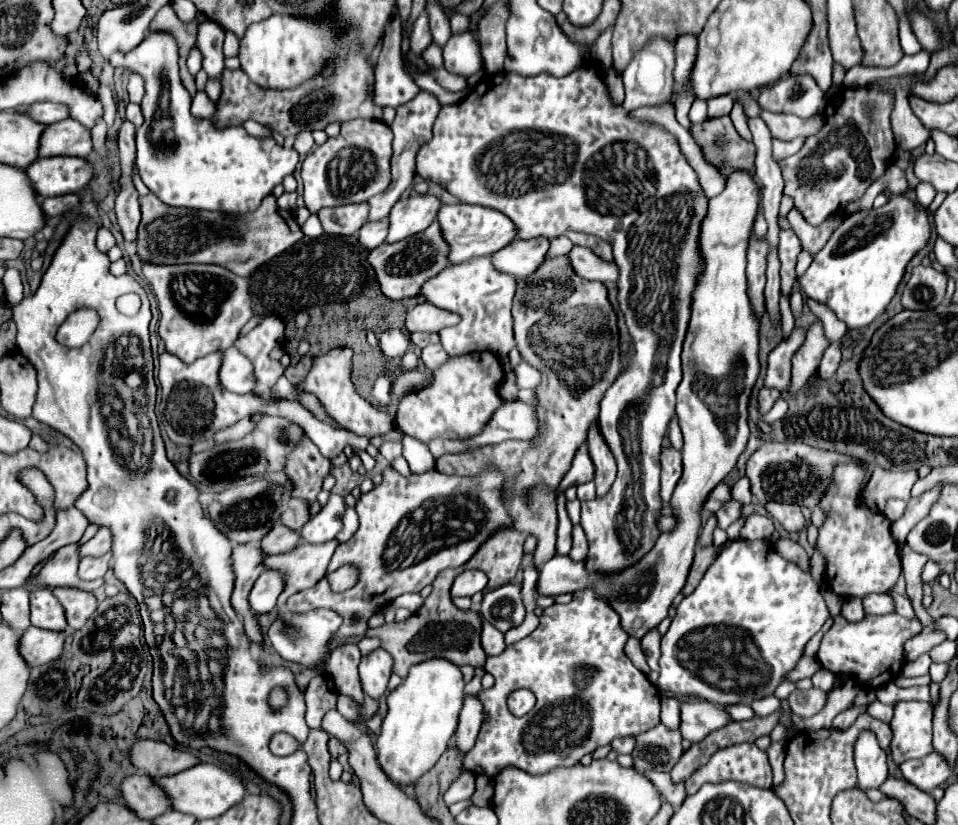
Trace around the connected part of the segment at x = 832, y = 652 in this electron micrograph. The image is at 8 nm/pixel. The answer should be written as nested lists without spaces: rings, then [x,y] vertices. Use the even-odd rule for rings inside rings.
[[[899,614],[885,616],[865,616],[861,622],[849,622],[843,616],[837,616],[831,630],[825,634],[821,648],[817,652],[817,660],[823,668],[833,670],[835,674],[853,672],[857,680],[869,688],[879,688],[893,680],[893,666],[897,662],[897,674],[901,672],[905,654],[903,646],[909,638],[923,630],[919,620],[907,620]]]

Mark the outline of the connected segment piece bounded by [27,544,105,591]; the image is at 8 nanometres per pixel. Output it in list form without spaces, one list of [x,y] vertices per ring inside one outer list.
[[[69,544],[61,548],[53,558],[49,558],[41,570],[39,576],[31,576],[27,582],[35,586],[45,588],[57,588],[57,586],[77,586],[85,591],[93,591],[105,584],[103,578],[96,581],[86,582],[77,578],[77,566],[79,566],[79,548],[81,544]]]

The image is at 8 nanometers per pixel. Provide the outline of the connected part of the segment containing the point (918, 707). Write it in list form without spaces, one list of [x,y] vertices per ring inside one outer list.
[[[901,702],[893,704],[893,718],[889,722],[893,740],[891,740],[891,758],[895,764],[903,764],[905,760],[923,758],[933,752],[931,746],[931,728],[933,728],[933,706],[927,702]]]

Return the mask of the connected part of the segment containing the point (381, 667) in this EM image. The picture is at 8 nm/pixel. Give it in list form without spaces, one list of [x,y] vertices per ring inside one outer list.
[[[375,650],[369,656],[361,658],[359,664],[359,676],[361,676],[361,684],[363,684],[363,692],[367,696],[371,696],[373,700],[381,698],[387,690],[387,682],[391,676],[391,666],[393,660],[385,650]]]

